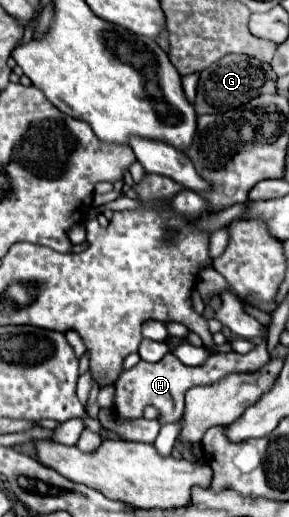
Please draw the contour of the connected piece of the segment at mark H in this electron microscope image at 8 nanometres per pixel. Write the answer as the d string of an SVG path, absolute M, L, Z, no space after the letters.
M260 342L254 346L248 354L236 354L236 352L226 352L226 354L212 354L204 364L190 368L182 364L174 354L166 354L160 362L144 362L140 360L134 368L124 370L114 384L116 394L114 394L114 412L120 416L120 420L138 420L144 416L146 406L156 406L160 410L160 422L176 422L182 418L184 410L184 394L198 384L214 384L216 380L222 380L224 376L232 372L254 372L256 368L262 368L270 360L270 354L266 350L266 342Z

